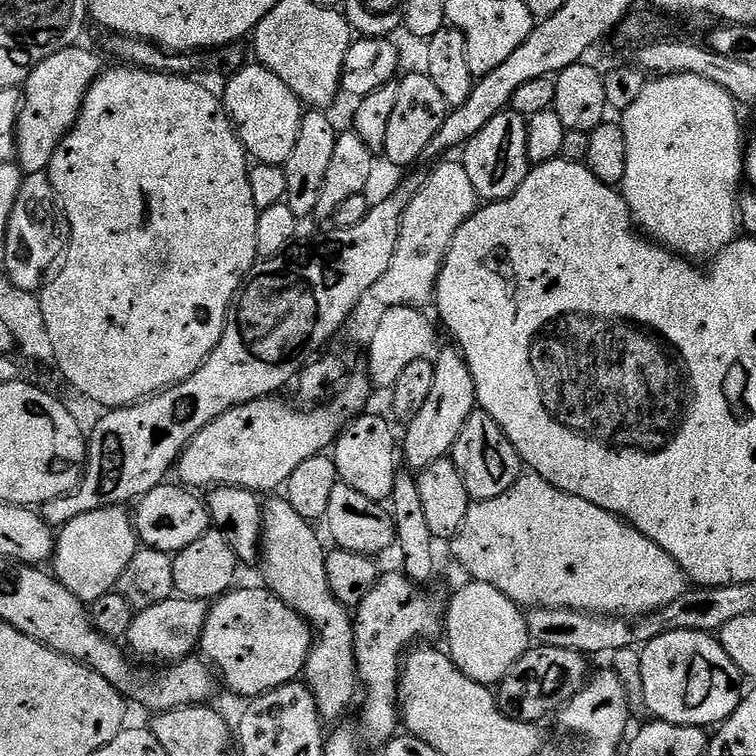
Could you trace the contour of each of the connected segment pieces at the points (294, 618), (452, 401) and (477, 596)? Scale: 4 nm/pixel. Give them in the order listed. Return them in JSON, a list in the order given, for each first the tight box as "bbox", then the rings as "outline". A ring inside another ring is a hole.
[{"bbox":[198,587,314,698],"outline":[[[233,587],[209,607],[198,648],[204,651],[203,659],[222,677],[223,687],[225,684],[243,698],[255,698],[301,679],[314,633],[297,612],[267,588],[240,587]]]},{"bbox":[402,346,477,470],"outline":[[[452,346],[441,347],[434,356],[434,383],[430,385],[430,395],[426,398],[426,406],[414,419],[407,421],[408,428],[402,432],[402,460],[409,469],[419,470],[434,462],[445,459],[451,453],[458,434],[462,434],[462,426],[466,426],[466,418],[477,411],[476,387],[474,378],[459,351]]]},{"bbox":[446,582,530,685],"outline":[[[468,582],[446,604],[446,651],[458,670],[479,684],[499,685],[512,667],[530,647],[528,621],[519,604],[515,604],[502,590]]]}]

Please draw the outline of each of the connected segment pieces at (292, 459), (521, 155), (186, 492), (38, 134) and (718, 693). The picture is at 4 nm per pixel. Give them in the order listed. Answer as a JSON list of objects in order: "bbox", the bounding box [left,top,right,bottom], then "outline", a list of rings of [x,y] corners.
[{"bbox":[178,374,369,494],"outline":[[[361,374],[350,380],[339,389],[341,392],[337,396],[335,393],[321,406],[300,410],[304,412],[288,408],[286,401],[276,400],[280,398],[265,398],[231,408],[226,414],[214,418],[210,426],[203,428],[184,447],[178,461],[179,483],[192,490],[223,486],[249,488],[257,494],[272,492],[275,488],[283,489],[290,474],[294,474],[306,458],[327,453],[335,445],[344,425],[365,411],[369,378]]]},{"bbox":[462,110,530,202],"outline":[[[505,110],[490,118],[490,122],[486,122],[486,126],[482,126],[482,130],[478,130],[478,134],[474,134],[474,138],[464,145],[462,163],[466,166],[466,174],[470,174],[470,182],[474,182],[474,190],[480,195],[481,201],[491,202],[510,198],[514,190],[518,190],[518,186],[522,186],[522,182],[528,177],[530,165],[526,154],[527,129],[528,121],[525,117],[511,110]]]},{"bbox":[134,482,210,554],"outline":[[[176,482],[162,483],[141,496],[134,504],[137,541],[145,548],[175,554],[181,552],[186,546],[190,546],[190,542],[202,538],[202,534],[210,530],[210,517],[207,503],[196,496],[199,495],[195,491]]]},{"bbox":[16,47,102,173],"outline":[[[80,47],[63,48],[58,54],[50,54],[50,58],[38,62],[22,86],[23,103],[16,123],[16,155],[21,173],[47,169],[54,150],[75,124],[88,88],[102,71],[99,58],[90,49]]]},{"bbox":[638,630,742,729],"outline":[[[674,630],[670,634],[662,634],[658,638],[654,638],[654,642],[643,645],[639,649],[638,655],[640,655],[640,688],[644,691],[644,704],[653,712],[651,715],[655,719],[664,720],[667,724],[685,724],[686,726],[707,729],[708,724],[712,724],[711,726],[723,724],[724,721],[732,717],[734,710],[738,710],[742,699],[742,688],[740,692],[742,677],[738,666],[734,666],[734,662],[730,662],[730,654],[726,654],[726,650],[722,650],[719,639],[715,635],[706,632],[695,632],[694,630]]]}]

